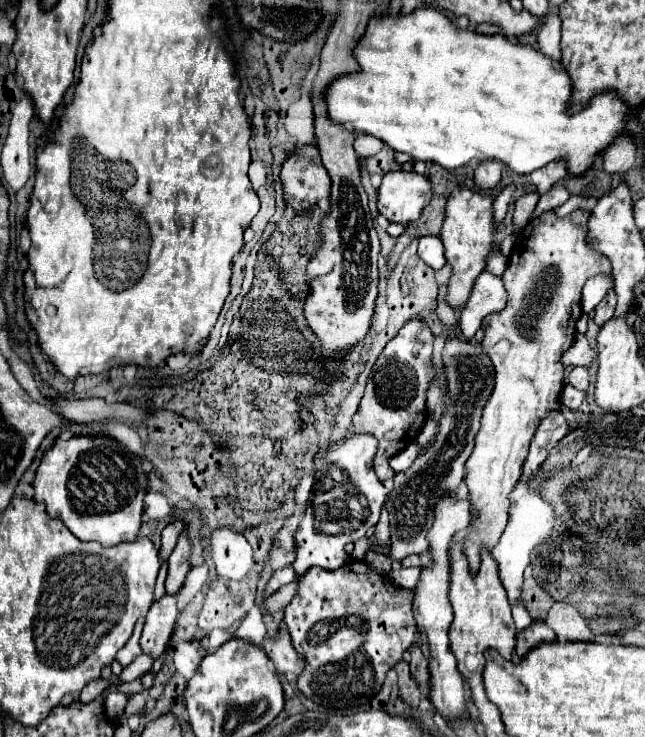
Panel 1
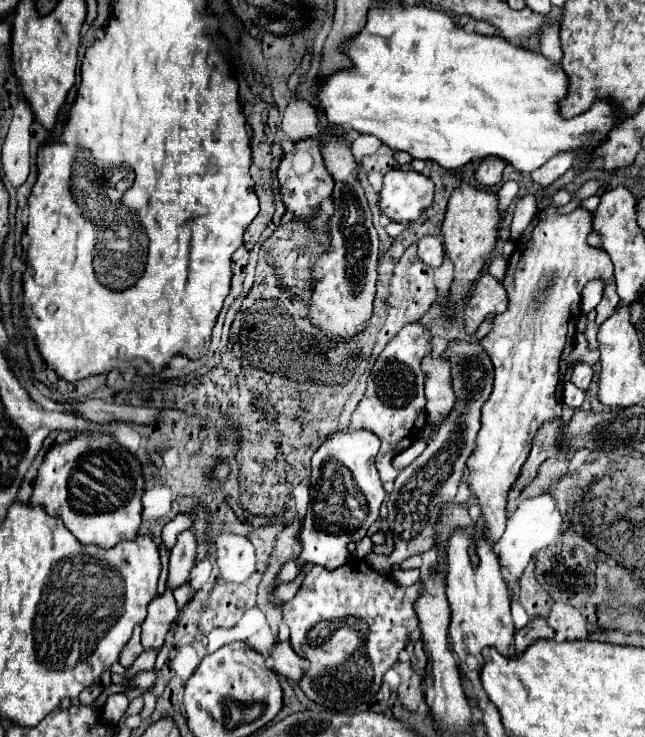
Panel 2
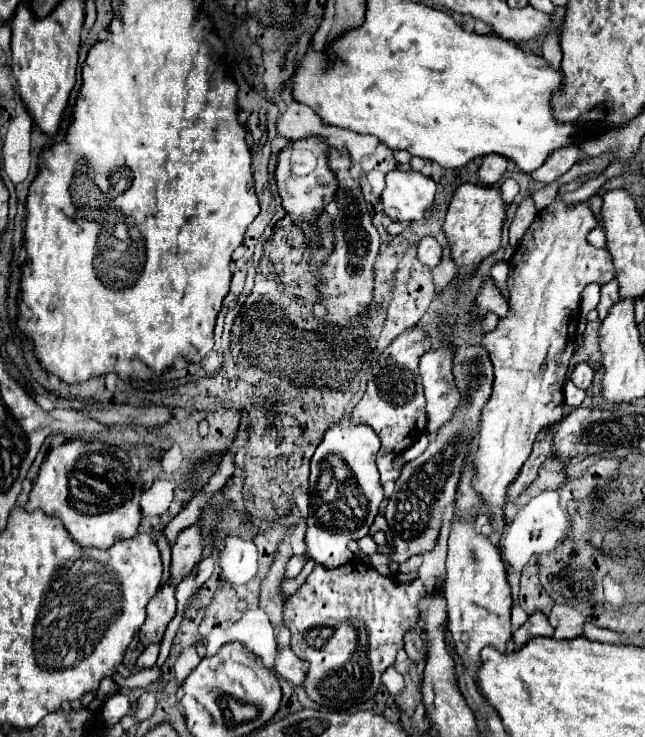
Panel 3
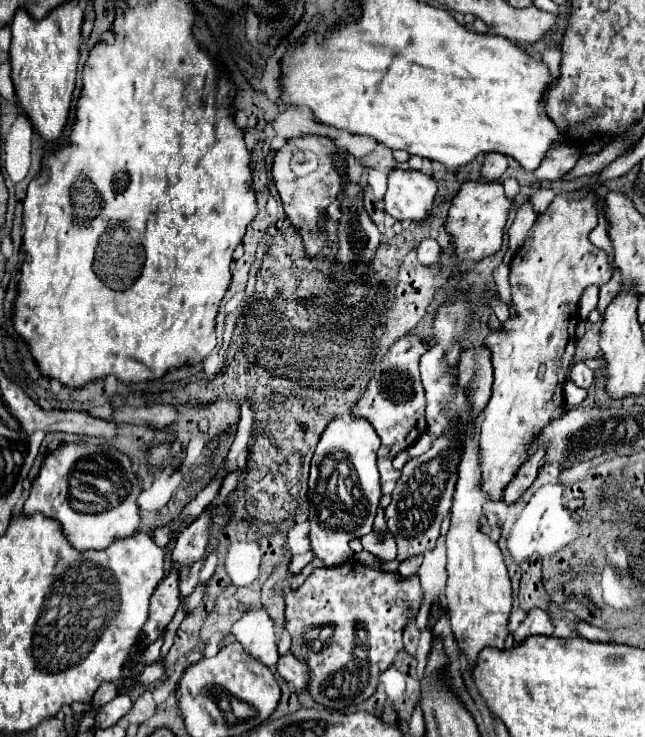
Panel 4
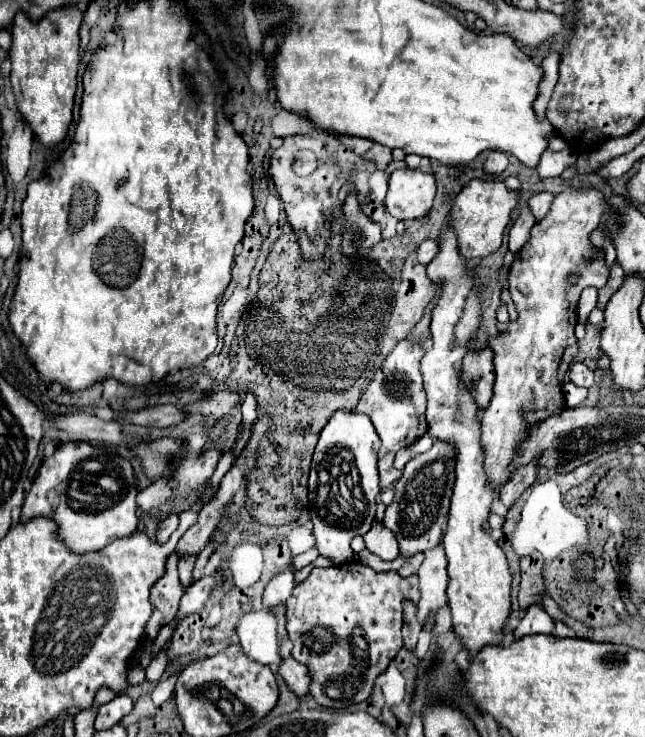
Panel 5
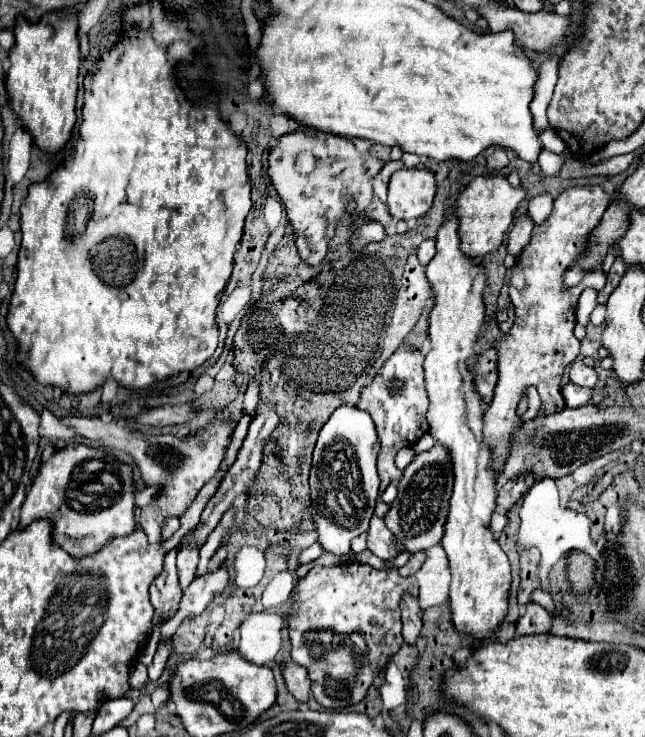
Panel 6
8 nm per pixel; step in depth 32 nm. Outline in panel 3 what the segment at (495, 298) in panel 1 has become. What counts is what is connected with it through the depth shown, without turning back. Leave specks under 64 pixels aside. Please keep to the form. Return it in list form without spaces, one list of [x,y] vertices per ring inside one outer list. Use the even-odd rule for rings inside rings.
[[[492,278],[482,284],[482,290],[480,290],[476,302],[480,306],[480,310],[476,314],[494,312],[498,318],[502,318],[504,314],[508,314],[508,302],[506,302],[506,298],[502,298],[502,294],[496,288],[496,284],[494,284]]]

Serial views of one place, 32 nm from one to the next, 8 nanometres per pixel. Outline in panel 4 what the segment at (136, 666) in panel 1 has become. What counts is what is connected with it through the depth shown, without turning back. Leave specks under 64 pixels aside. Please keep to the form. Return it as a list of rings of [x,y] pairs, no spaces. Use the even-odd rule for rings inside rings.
[[[162,632],[162,636],[160,636],[156,642],[152,642],[152,644],[144,650],[144,654],[140,656],[140,662],[152,664],[152,660],[156,660],[156,658],[160,656],[160,648],[162,648],[162,644],[164,644],[164,636],[166,636],[166,632]]]

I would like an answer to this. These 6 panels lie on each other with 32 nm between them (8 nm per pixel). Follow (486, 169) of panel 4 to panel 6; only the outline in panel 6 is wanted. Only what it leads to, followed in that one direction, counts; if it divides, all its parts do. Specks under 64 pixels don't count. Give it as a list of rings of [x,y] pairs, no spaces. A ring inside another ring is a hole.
[[[496,148],[490,156],[488,156],[488,168],[492,172],[500,172],[504,166],[508,166],[508,156],[504,148]]]

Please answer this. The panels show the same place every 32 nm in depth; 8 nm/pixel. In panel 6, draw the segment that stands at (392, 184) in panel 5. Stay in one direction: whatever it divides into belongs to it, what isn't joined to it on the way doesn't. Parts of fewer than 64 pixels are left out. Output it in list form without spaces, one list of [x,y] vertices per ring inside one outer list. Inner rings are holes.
[[[428,168],[398,170],[388,184],[388,210],[398,220],[412,220],[426,214],[436,194],[434,172]]]

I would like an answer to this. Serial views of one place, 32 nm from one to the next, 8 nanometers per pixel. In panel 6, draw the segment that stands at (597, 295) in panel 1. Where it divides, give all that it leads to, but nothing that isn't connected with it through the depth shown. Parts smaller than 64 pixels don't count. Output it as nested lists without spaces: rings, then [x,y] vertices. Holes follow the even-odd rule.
[[[586,288],[582,294],[580,294],[580,300],[578,300],[578,306],[576,306],[576,322],[580,326],[588,326],[590,324],[590,314],[592,310],[596,308],[596,290],[592,288]]]

